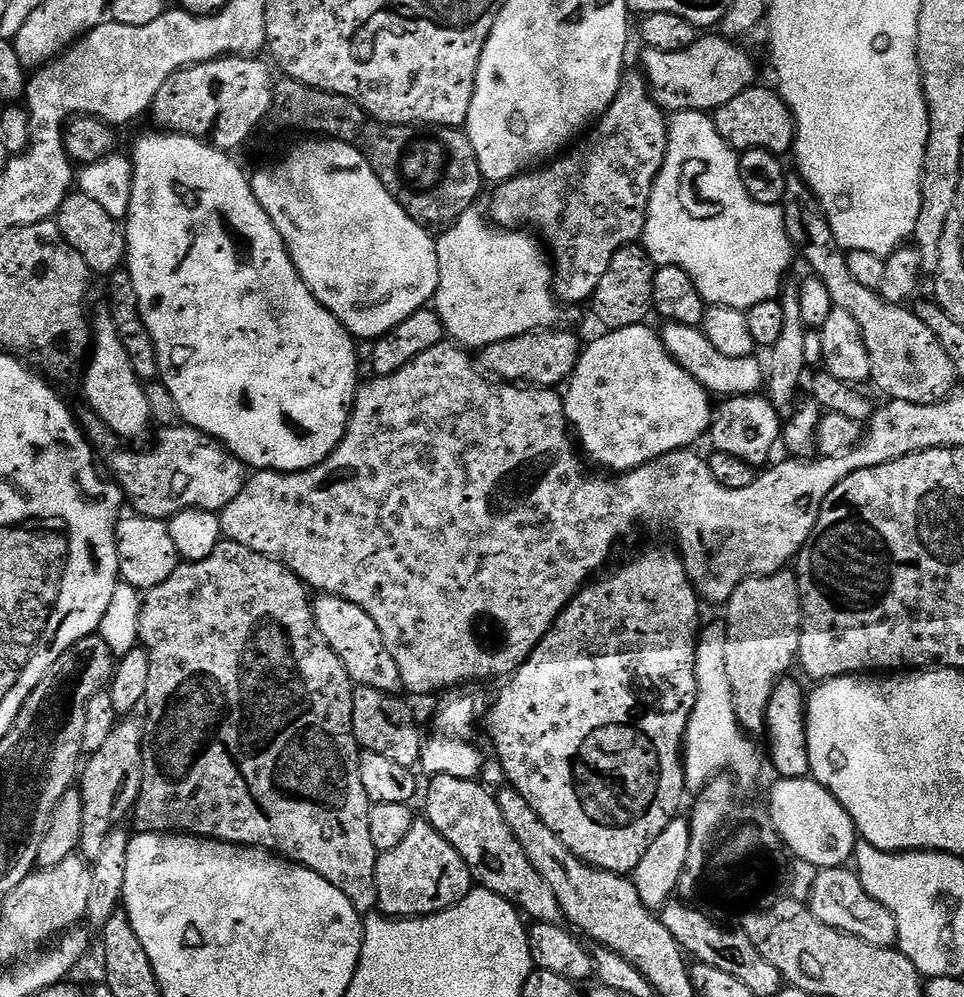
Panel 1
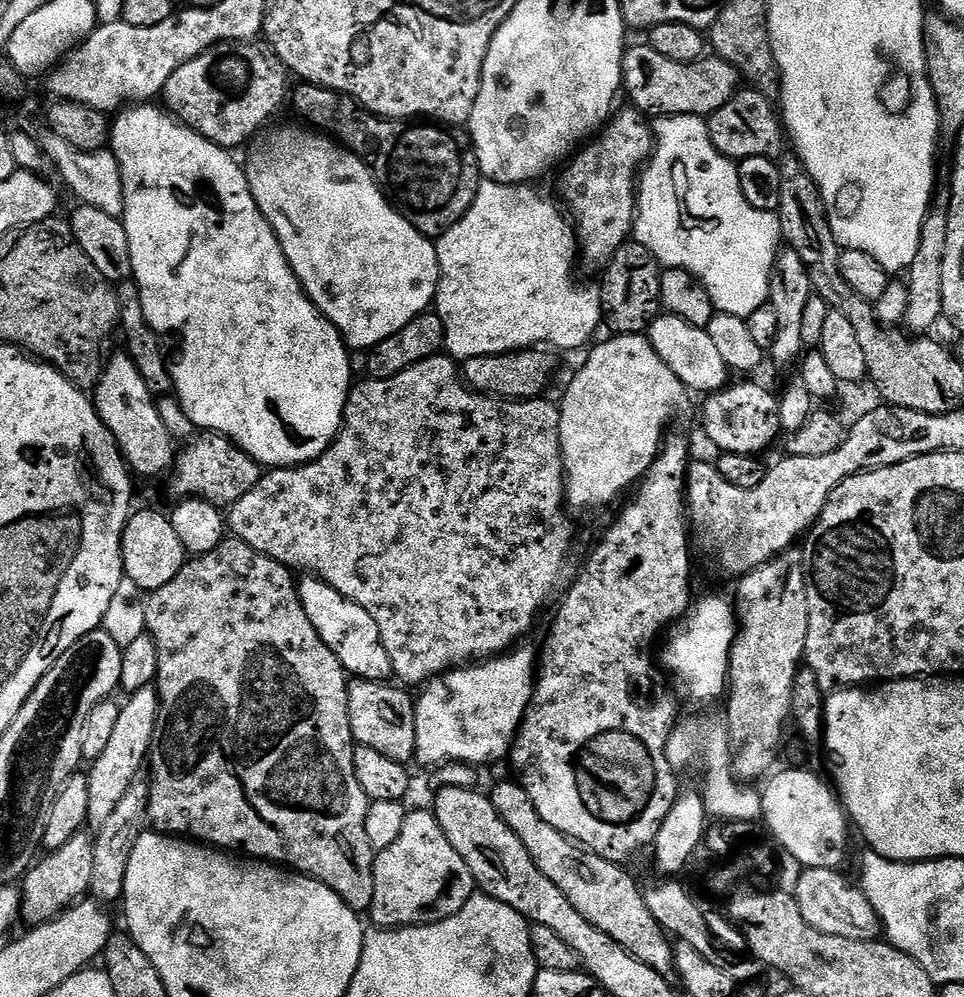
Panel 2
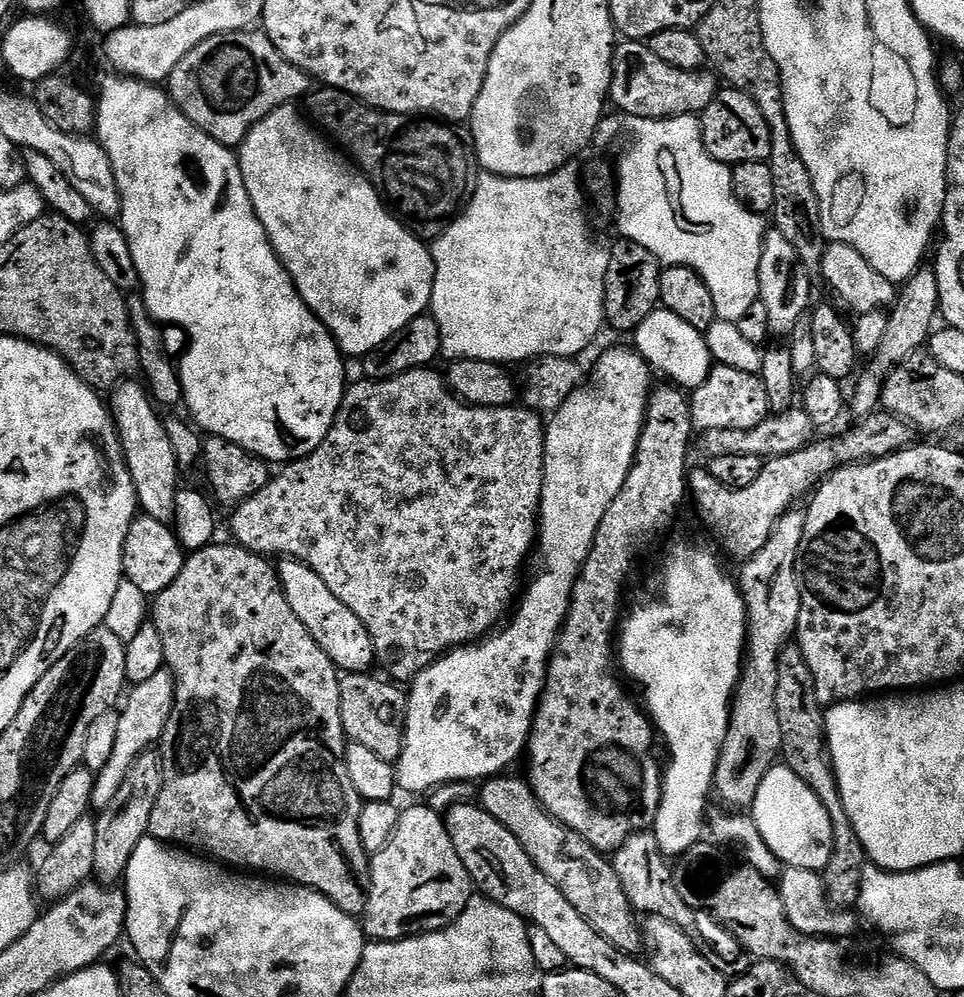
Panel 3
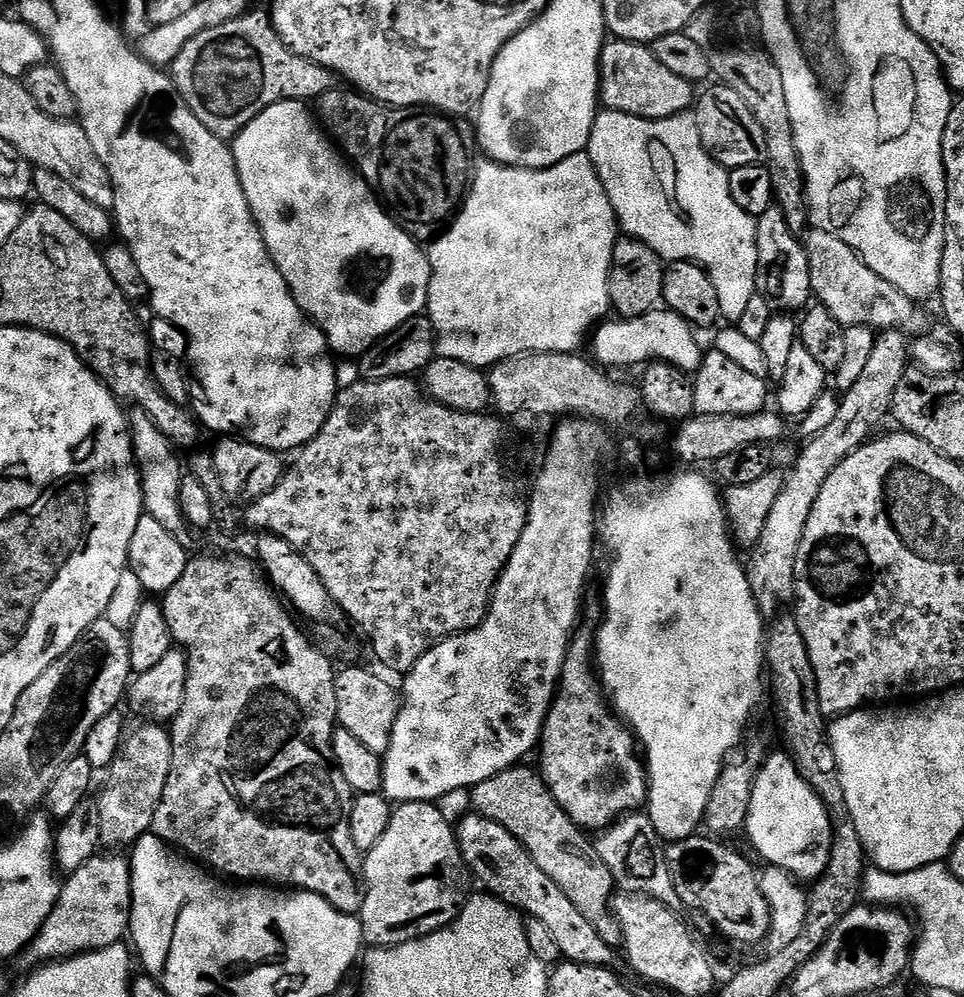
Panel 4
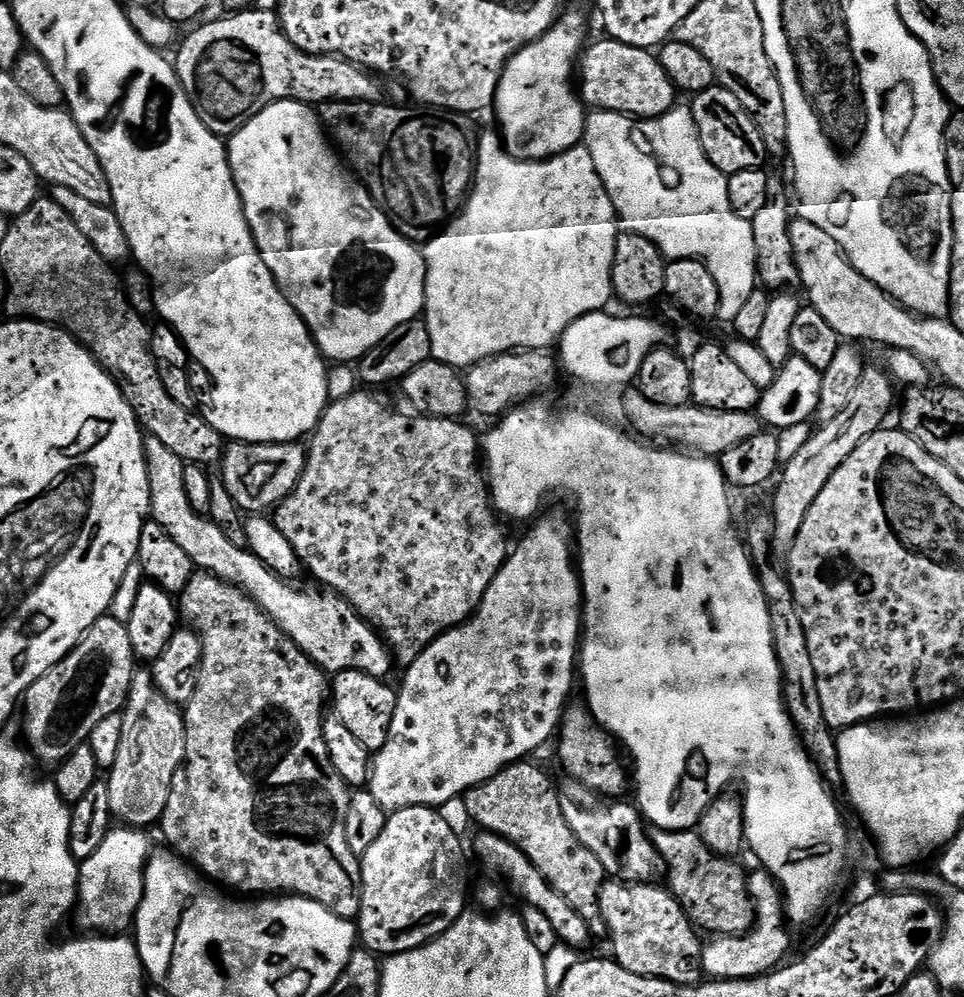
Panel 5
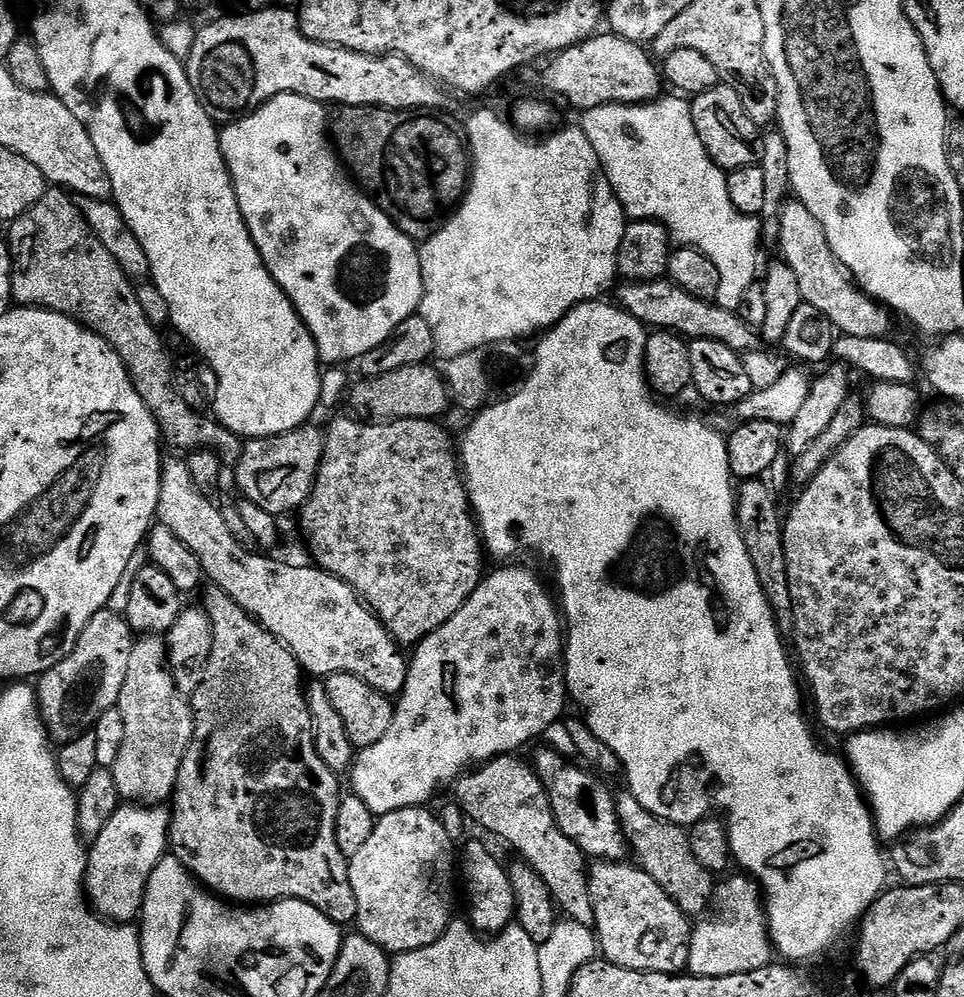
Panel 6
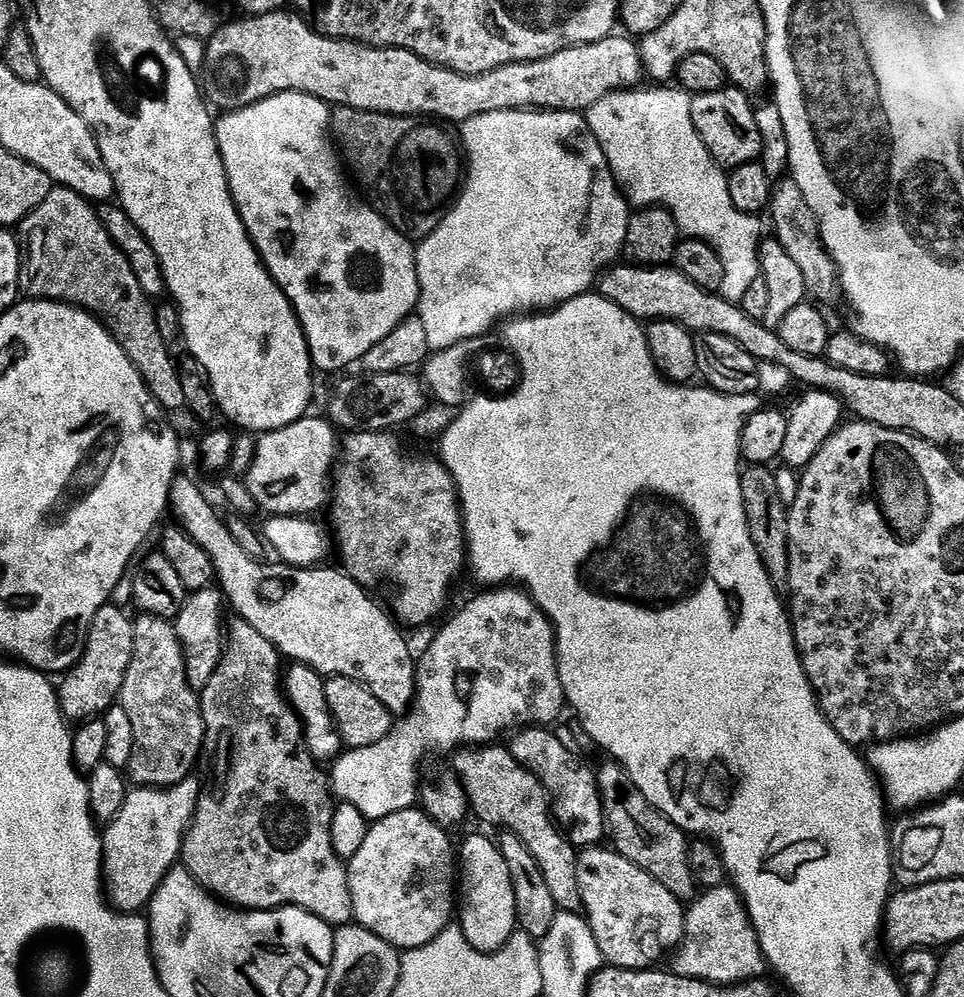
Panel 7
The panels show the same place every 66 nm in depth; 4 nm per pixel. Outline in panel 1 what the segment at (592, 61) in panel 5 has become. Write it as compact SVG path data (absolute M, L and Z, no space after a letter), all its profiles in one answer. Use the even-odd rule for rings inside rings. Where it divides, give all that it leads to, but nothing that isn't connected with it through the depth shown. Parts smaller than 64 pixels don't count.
M704 34L696 39L694 46L686 50L654 50L644 48L644 68L642 75L648 82L648 90L652 94L653 102L665 113L675 114L678 112L706 112L715 113L716 109L726 106L730 98L738 98L747 88L753 87L756 80L756 64L752 61L752 56L744 48L739 48L735 39L723 34Z

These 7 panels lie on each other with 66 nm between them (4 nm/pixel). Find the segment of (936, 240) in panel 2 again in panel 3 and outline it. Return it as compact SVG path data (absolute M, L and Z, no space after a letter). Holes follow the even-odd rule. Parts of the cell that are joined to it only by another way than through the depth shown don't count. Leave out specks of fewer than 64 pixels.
M922 266L910 279L904 281L898 292L898 299L888 312L886 334L882 338L882 346L871 357L868 369L859 373L855 381L856 393L850 396L850 408L857 412L857 417L869 416L881 407L880 395L884 389L886 378L909 356L917 355L927 345L928 337L934 331L938 320L940 299L938 298L938 278L935 267ZM933 323L933 324L932 324ZM921 348L921 349L920 349Z

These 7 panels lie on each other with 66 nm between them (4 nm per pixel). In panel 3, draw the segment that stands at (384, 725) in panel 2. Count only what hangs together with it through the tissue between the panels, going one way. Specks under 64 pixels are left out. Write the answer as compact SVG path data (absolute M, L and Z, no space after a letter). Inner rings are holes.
M349 672L341 675L340 701L344 734L351 743L367 746L374 754L378 754L378 758L386 758L386 762L395 765L400 759L404 745L408 698L403 687L387 679L379 680L372 675L368 672Z

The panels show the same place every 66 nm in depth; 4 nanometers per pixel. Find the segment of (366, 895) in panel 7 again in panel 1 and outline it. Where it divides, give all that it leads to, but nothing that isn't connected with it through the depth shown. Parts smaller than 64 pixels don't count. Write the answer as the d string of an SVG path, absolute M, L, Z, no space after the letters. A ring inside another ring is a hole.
M418 818L410 826L410 834L394 850L376 857L376 885L379 911L389 918L415 918L433 916L453 908L474 887L472 872L462 854L434 830L427 819Z

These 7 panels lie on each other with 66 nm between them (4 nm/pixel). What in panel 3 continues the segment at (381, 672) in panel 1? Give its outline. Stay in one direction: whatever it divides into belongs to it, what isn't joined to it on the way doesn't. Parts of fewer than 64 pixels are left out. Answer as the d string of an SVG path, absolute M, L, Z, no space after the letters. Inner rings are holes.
M284 558L279 561L278 571L280 585L286 594L286 600L290 602L290 608L294 610L294 614L298 614L302 626L310 630L314 642L318 642L318 646L326 650L328 657L336 663L337 669L344 674L368 672L371 664L377 663L376 641L372 639L362 618L358 618L358 614L354 614L354 610L350 610L350 606L346 606L342 598L334 598L330 586L322 582L320 575L309 564Z

